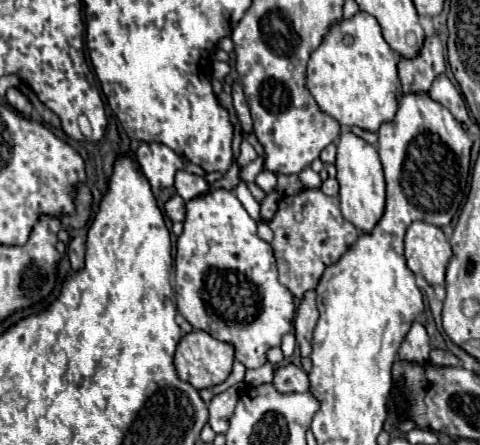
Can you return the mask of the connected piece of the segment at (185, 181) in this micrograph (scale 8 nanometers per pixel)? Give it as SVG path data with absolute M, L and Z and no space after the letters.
M186 171L176 173L176 183L174 183L174 187L176 187L176 193L178 193L184 201L190 201L190 199L196 199L196 197L200 197L200 195L210 193L208 181L204 181L204 179L198 177L198 175L190 175L190 173L186 173Z

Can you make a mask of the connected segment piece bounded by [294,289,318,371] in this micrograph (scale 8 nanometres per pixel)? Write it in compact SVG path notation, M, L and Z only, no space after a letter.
M310 289L304 293L298 309L296 309L296 317L294 317L294 335L298 339L300 345L300 353L302 353L302 367L308 371L308 353L310 353L310 339L312 339L312 329L316 327L316 317L318 317L318 309L316 309L316 289Z

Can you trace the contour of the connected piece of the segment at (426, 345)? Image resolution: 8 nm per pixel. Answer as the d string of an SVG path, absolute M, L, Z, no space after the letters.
M418 321L412 323L408 335L404 337L398 357L406 359L406 361L426 361L430 353L430 337L424 329L424 325L420 325Z

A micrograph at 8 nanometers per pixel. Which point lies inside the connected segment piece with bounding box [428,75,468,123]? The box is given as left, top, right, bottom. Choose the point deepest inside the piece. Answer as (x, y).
(442, 90)

